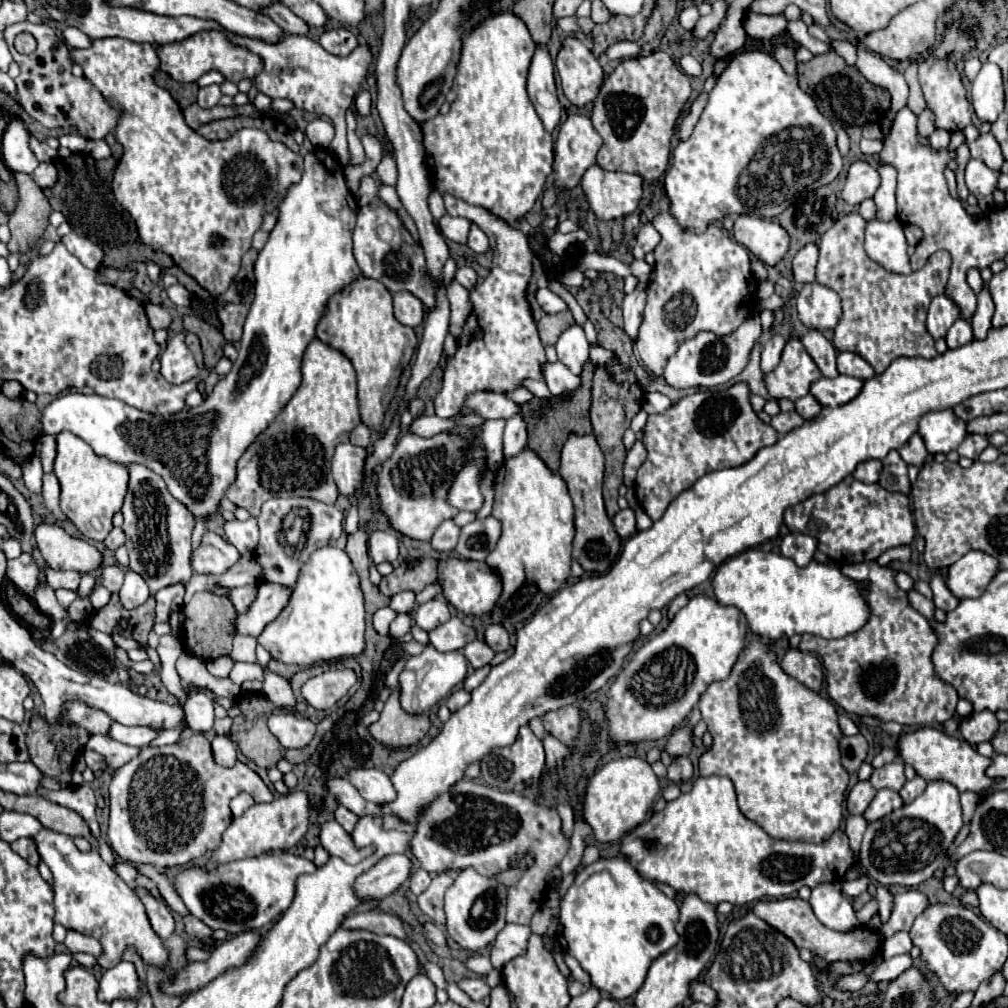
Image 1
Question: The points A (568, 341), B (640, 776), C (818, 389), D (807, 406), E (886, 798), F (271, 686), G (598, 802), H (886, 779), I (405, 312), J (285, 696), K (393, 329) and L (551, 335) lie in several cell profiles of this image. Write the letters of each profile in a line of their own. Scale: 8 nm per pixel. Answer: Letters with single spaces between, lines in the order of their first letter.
A
B G
C
D
E
F J
H
I
K
L

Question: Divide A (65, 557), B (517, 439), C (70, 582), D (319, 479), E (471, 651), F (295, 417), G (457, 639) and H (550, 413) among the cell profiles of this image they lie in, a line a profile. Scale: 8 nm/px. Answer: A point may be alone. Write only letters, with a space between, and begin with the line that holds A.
A
B
C
D F
E
G
H

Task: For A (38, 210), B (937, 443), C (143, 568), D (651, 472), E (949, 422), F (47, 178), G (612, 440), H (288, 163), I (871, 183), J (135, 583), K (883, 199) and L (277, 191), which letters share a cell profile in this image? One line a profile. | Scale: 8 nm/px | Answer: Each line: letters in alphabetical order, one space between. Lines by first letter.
A
B E
C
D
F
G
H L
I
J
K

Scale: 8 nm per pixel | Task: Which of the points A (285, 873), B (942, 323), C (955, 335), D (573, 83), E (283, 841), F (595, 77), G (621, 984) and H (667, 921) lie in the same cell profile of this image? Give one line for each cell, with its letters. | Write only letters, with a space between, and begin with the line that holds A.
A
B
C
D F
E
G H

